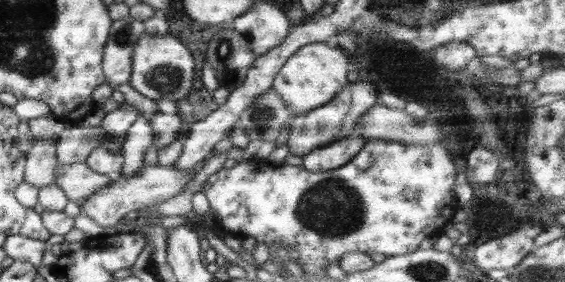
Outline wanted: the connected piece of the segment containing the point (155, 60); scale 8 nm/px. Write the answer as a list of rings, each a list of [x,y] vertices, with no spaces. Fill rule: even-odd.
[[[142,34],[132,50],[132,73],[129,84],[154,101],[180,101],[192,88],[194,57],[191,51],[174,35],[149,36]]]

